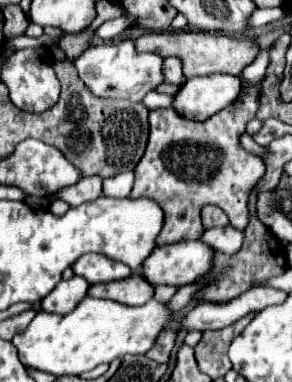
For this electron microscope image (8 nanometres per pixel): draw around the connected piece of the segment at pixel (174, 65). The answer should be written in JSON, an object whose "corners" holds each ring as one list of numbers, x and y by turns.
{"corners":[[174,57,164,59,162,73,164,73,164,81,170,83,170,85,180,85,180,83,184,81,184,77,182,77,182,69,180,69,180,61,174,59]]}

